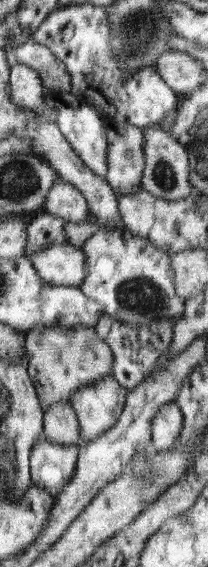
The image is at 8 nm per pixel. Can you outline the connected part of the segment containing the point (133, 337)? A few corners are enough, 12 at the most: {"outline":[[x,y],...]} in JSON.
{"outline":[[111,316],[94,330],[129,392],[171,345],[175,322],[135,327]]}

